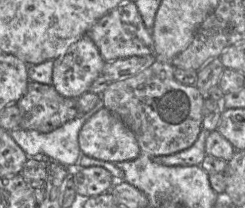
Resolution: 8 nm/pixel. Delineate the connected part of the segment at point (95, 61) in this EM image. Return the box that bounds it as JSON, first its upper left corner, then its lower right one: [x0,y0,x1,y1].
[52,36,104,98]

